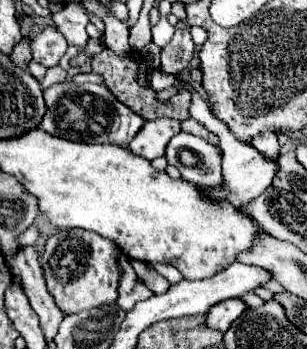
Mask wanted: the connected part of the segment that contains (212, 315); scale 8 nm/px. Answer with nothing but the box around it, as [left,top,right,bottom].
[206,299,246,333]

